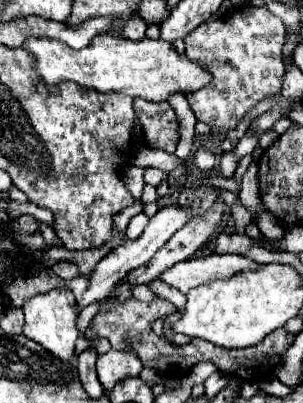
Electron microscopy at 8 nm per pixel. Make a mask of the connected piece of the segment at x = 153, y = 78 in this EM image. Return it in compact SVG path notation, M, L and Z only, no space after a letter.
M103 33L93 37L93 41L79 51L53 39L27 39L23 43L23 49L33 55L33 67L39 75L37 81L45 85L73 81L85 89L95 89L99 93L125 93L159 103L175 91L197 91L211 81L209 73L203 67L199 67L195 61L189 61L187 57L181 57L173 45L147 37L141 41L131 41Z

